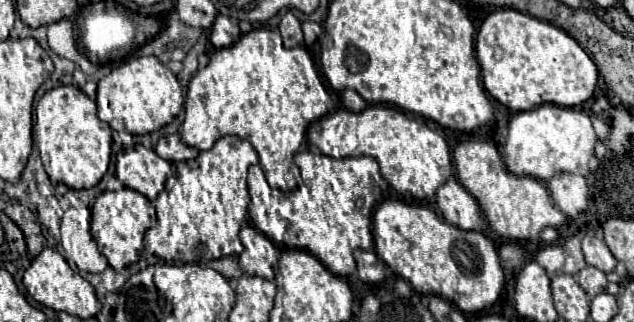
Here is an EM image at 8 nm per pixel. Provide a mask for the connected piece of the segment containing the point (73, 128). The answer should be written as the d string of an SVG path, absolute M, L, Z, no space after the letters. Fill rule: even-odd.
M58 86L46 92L35 107L34 134L44 170L52 182L62 182L72 190L84 190L96 186L108 170L112 130L96 114L96 102L92 102L76 86Z

